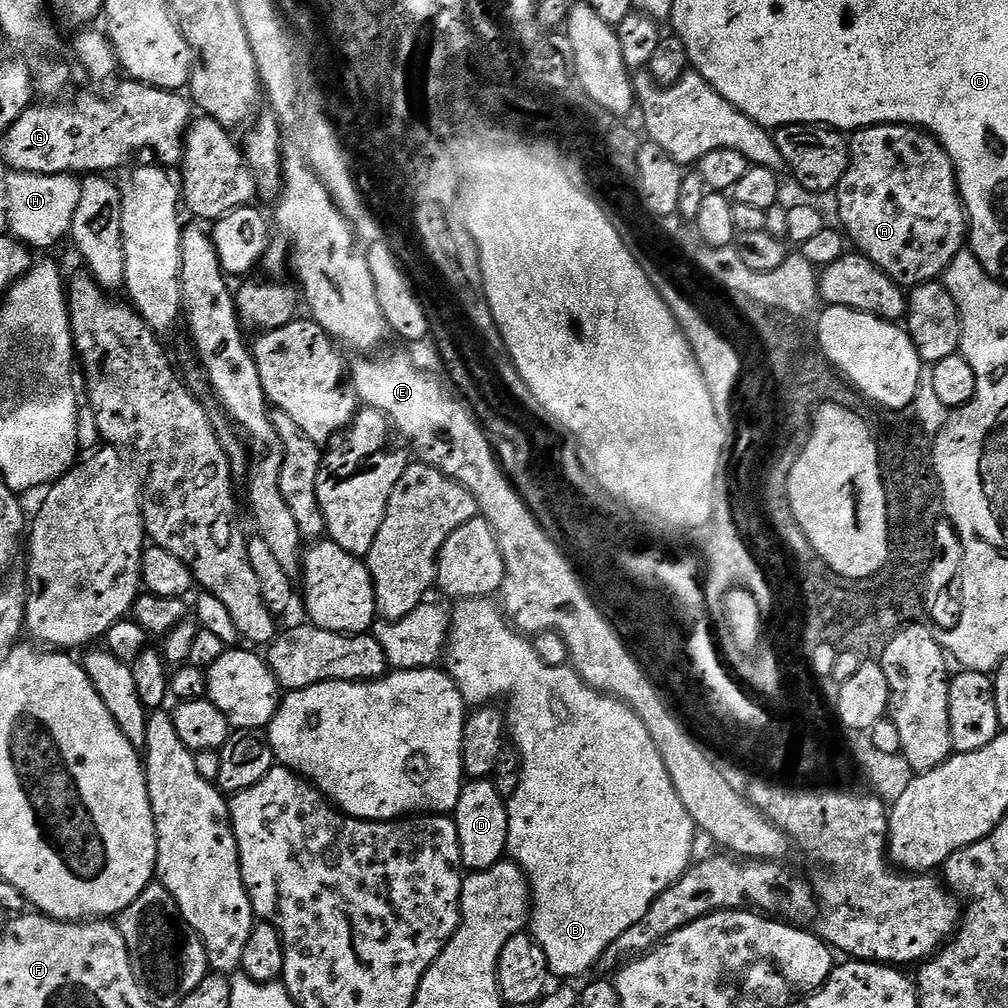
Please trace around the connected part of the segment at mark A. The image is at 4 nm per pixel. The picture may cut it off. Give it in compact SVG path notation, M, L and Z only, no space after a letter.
M875 124L873 128L859 129L853 136L856 137L851 137L850 140L848 169L834 193L836 208L840 211L841 222L839 221L839 223L842 225L847 239L851 243L852 240L856 243L855 251L859 255L874 262L874 266L881 268L894 283L899 284L905 290L914 289L919 284L925 284L931 280L940 280L944 271L950 266L950 262L954 262L956 255L965 251L966 241L970 236L968 213L964 210L964 200L960 196L960 187L956 181L956 168L952 164L950 154L946 154L944 147L930 133L925 132L923 128L914 128L910 124Z

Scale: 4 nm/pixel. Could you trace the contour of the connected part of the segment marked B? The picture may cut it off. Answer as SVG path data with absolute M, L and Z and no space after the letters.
M481 598L478 600L462 600L455 606L456 609L451 609L450 612L450 631L448 633L448 643L446 645L446 671L452 680L458 686L458 690L464 695L464 703L468 706L488 706L493 702L500 702L503 696L508 696L512 692L512 697L508 700L508 708L506 707L506 732L516 745L515 751L520 758L520 769L522 770L522 782L518 786L518 790L514 790L512 796L507 797L506 803L508 805L508 851L507 855L511 857L517 866L524 871L524 876L528 880L528 886L532 894L532 911L530 913L530 935L533 940L536 940L542 946L542 950L546 954L546 962L548 963L548 971L555 977L558 976L580 976L583 972L588 972L591 968L595 969L600 962L600 956L607 950L607 948L616 941L622 934L626 934L626 930L630 930L630 926L634 926L638 922L642 922L642 918L650 910L650 906L657 900L671 884L676 883L685 872L688 871L690 865L693 863L692 857L692 843L698 837L698 829L695 822L690 818L690 814L686 814L686 806L682 806L682 798L678 798L678 790L674 790L674 782L670 782L670 774L666 770L666 766L662 762L662 758L658 754L658 750L654 746L654 742L650 738L650 734L646 730L646 726L642 726L642 722L636 716L628 705L623 704L622 701L617 700L614 696L609 696L603 692L598 692L585 682L584 679L577 674L576 669L571 666L559 668L558 666L546 666L546 662L542 662L542 658L538 658L533 641L527 635L521 634L512 627L507 616L499 607L492 605L493 601L488 598Z

